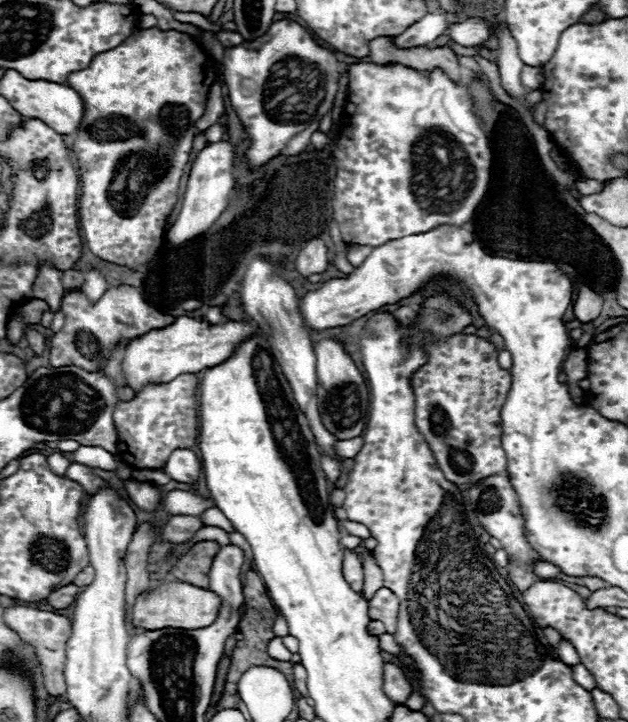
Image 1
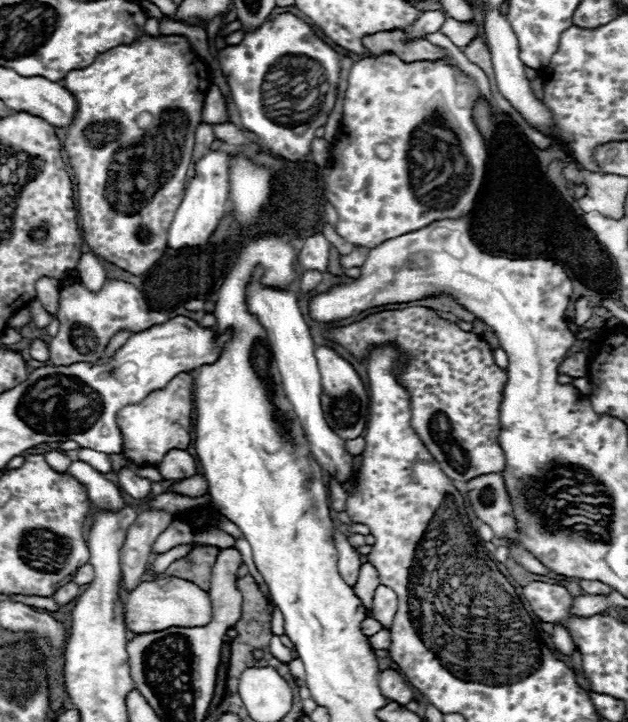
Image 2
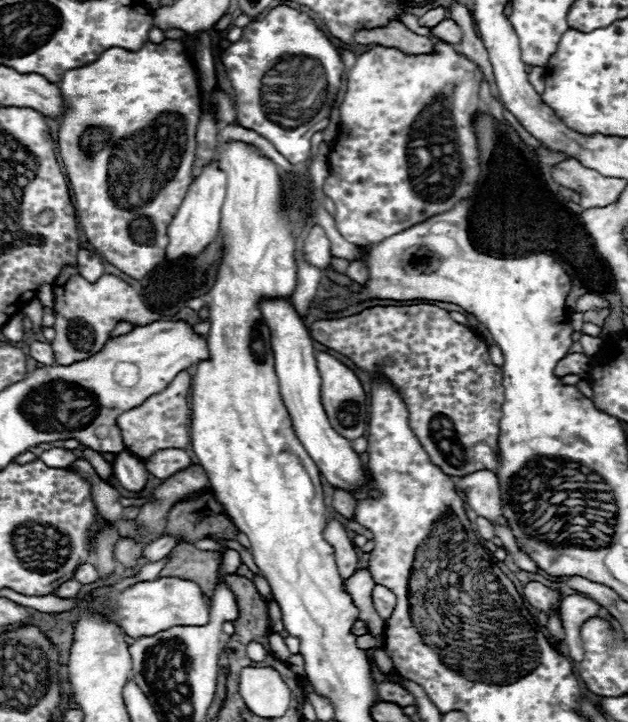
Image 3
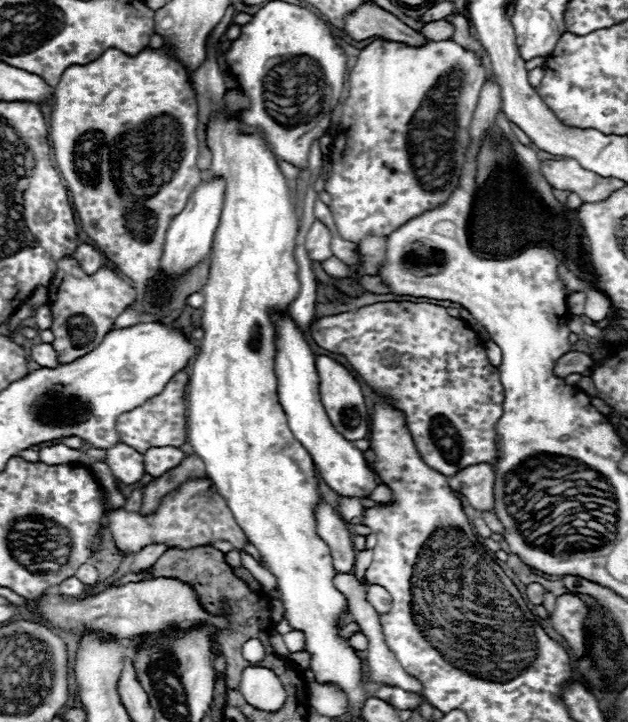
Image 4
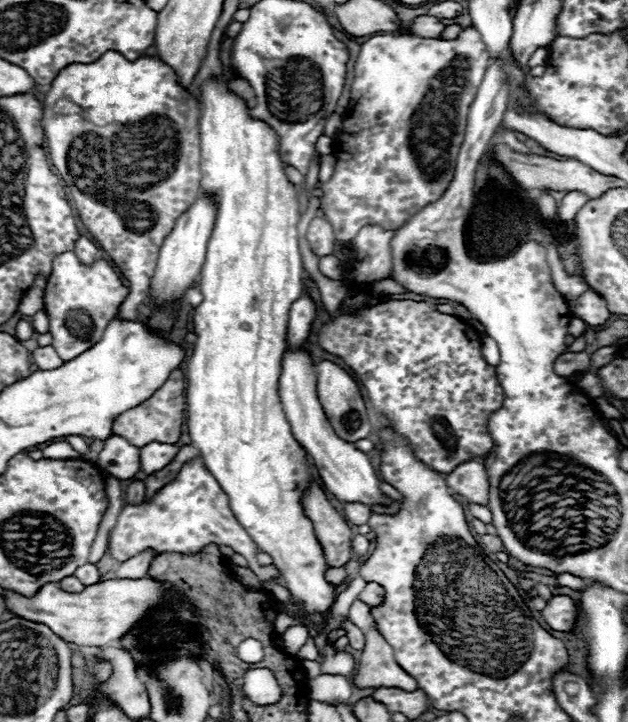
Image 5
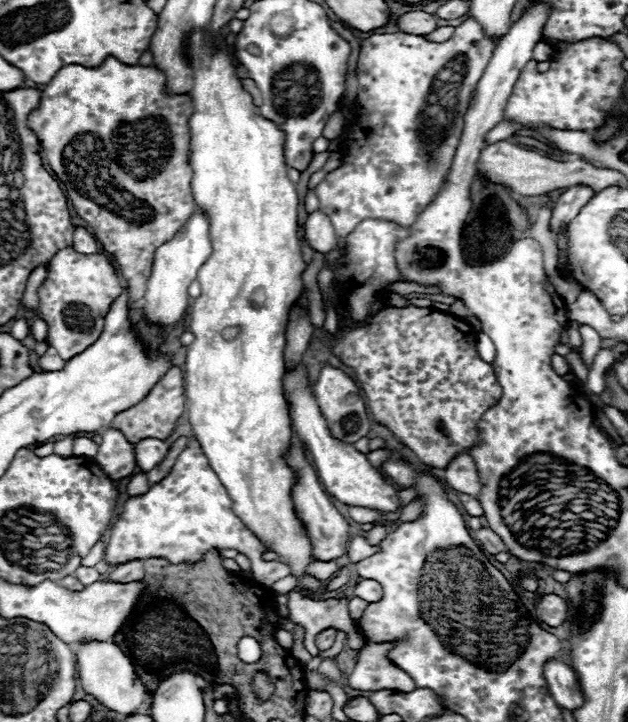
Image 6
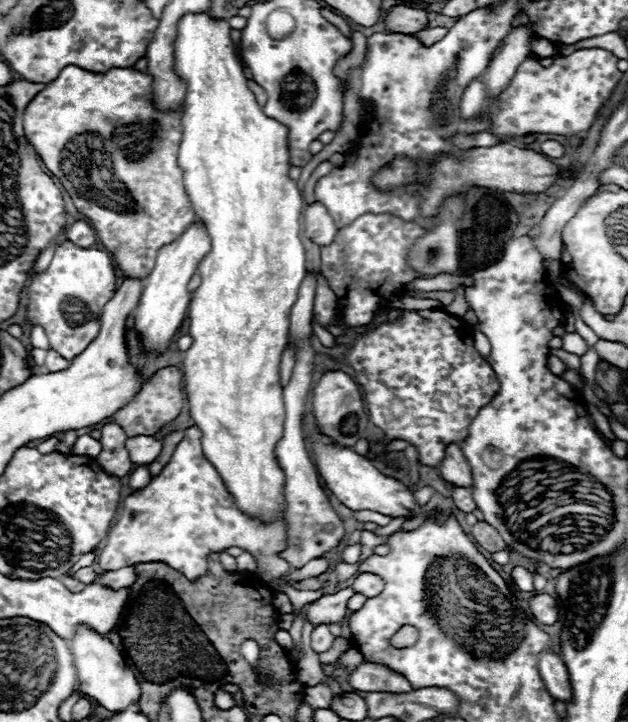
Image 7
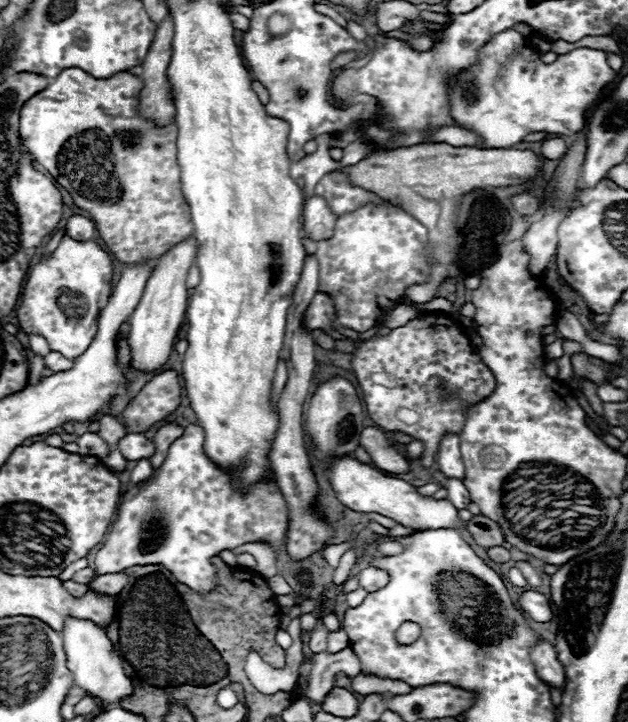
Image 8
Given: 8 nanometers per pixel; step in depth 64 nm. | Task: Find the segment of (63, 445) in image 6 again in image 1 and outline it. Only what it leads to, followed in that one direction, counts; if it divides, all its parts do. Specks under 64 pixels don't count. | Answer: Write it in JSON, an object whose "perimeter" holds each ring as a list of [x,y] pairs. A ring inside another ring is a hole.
{"perimeter":[[[52,454],[52,456],[48,456],[48,466],[50,466],[50,470],[54,474],[60,474],[62,476],[66,472],[66,468],[70,466],[70,460],[64,458],[62,454]]]}

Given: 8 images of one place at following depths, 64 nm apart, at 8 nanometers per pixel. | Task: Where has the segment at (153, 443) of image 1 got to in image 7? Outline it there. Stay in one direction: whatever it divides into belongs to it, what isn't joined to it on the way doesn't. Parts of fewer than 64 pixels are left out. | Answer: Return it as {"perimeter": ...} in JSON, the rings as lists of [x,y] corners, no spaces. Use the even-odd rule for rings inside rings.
{"perimeter":[[[168,366],[156,372],[156,376],[140,390],[140,394],[122,410],[112,416],[112,422],[118,424],[128,438],[134,436],[154,436],[164,426],[168,426],[174,418],[178,418],[184,406],[184,392],[182,392],[182,372],[176,366]]]}

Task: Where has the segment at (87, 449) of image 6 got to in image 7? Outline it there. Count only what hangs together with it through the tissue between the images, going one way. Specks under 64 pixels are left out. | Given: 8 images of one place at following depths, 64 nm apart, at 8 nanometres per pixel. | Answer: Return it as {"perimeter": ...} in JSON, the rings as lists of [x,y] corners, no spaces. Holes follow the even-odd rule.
{"perimeter":[[[84,434],[84,436],[80,436],[80,438],[76,440],[72,454],[76,454],[76,456],[90,456],[90,458],[96,458],[96,456],[100,454],[100,450],[102,450],[100,442],[94,440],[92,436]]]}

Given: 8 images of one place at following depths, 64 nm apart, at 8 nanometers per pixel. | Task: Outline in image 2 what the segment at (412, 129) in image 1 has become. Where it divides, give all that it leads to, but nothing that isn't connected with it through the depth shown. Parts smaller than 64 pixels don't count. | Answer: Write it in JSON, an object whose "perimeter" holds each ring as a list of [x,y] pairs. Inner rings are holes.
{"perimeter":[[[378,56],[378,58],[362,58],[358,62],[352,64],[350,74],[348,74],[348,90],[346,90],[346,98],[344,98],[344,112],[342,112],[342,120],[340,120],[340,132],[336,142],[332,142],[330,146],[330,160],[332,160],[332,172],[326,176],[326,198],[330,200],[330,204],[336,208],[338,212],[338,226],[336,232],[346,240],[352,242],[356,246],[366,246],[366,248],[374,248],[390,238],[420,230],[436,220],[444,220],[444,218],[460,218],[460,216],[468,216],[474,200],[482,188],[484,182],[484,174],[486,174],[486,160],[488,160],[488,152],[486,152],[486,144],[484,138],[478,130],[478,126],[474,124],[472,118],[472,108],[478,96],[478,86],[474,80],[464,78],[456,66],[446,64],[444,60],[438,60],[434,64],[430,62],[418,62],[418,64],[406,64],[402,60],[398,60],[398,56]]]}

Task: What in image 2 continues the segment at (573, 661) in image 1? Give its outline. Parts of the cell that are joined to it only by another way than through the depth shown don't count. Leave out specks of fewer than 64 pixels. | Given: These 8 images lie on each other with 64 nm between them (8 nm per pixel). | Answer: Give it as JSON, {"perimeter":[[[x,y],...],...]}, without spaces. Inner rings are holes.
{"perimeter":[[[554,626],[552,642],[554,642],[554,648],[556,648],[558,652],[562,652],[562,654],[568,656],[568,658],[572,656],[572,652],[574,652],[574,644],[572,644],[572,638],[570,638],[570,634],[568,634],[566,628],[562,628],[562,626]]]}

